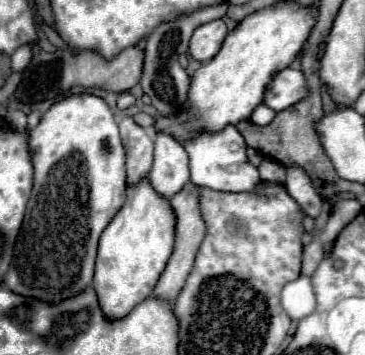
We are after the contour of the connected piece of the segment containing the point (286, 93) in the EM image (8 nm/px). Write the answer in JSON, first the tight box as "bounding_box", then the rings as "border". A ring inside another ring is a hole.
{"bounding_box":[265,69,307,111],"border":[[[283,69],[271,81],[271,91],[265,95],[265,103],[273,111],[283,111],[307,97],[307,79],[297,69]]]}

